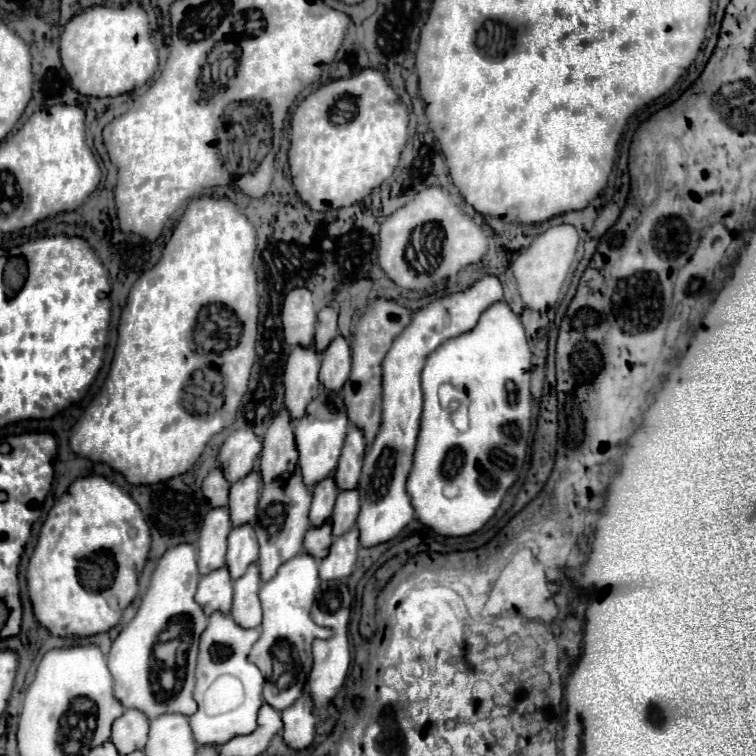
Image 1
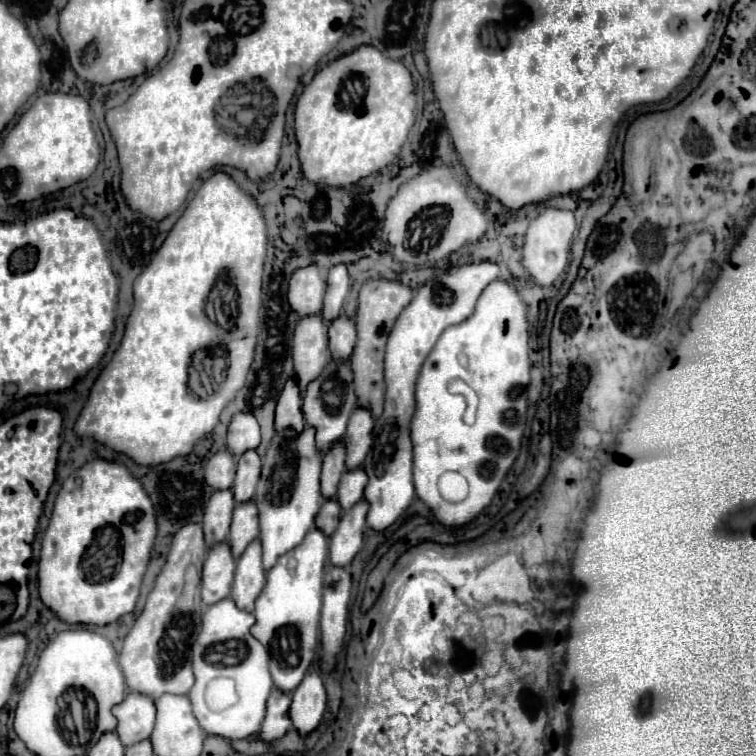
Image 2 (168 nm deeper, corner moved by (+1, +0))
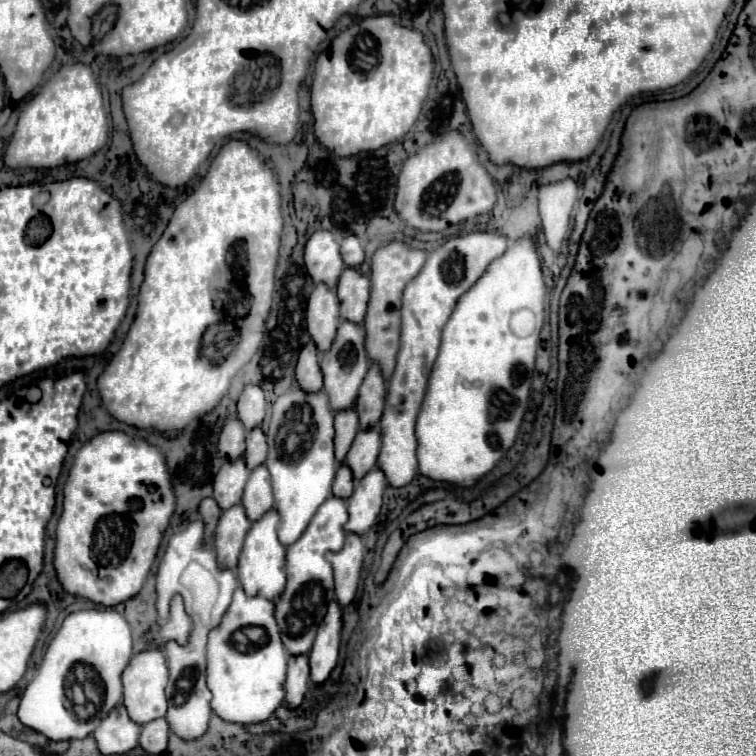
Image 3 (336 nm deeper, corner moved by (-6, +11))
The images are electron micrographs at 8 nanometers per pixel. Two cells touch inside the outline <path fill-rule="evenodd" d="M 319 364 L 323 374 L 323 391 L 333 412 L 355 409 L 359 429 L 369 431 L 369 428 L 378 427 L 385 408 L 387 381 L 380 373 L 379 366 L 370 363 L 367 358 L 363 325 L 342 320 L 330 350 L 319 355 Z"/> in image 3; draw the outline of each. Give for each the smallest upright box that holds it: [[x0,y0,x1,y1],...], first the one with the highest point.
[[319,320,371,412],[354,363,387,431]]

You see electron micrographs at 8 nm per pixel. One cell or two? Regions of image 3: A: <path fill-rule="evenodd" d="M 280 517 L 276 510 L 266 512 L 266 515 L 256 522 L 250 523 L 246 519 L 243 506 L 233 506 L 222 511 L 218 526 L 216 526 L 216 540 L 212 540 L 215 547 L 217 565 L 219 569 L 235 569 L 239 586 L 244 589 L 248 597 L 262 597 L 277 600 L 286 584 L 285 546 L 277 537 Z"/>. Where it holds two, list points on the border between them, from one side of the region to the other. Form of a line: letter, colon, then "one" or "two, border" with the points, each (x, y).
A: two, border (252, 523), (243, 539), (235, 569)

